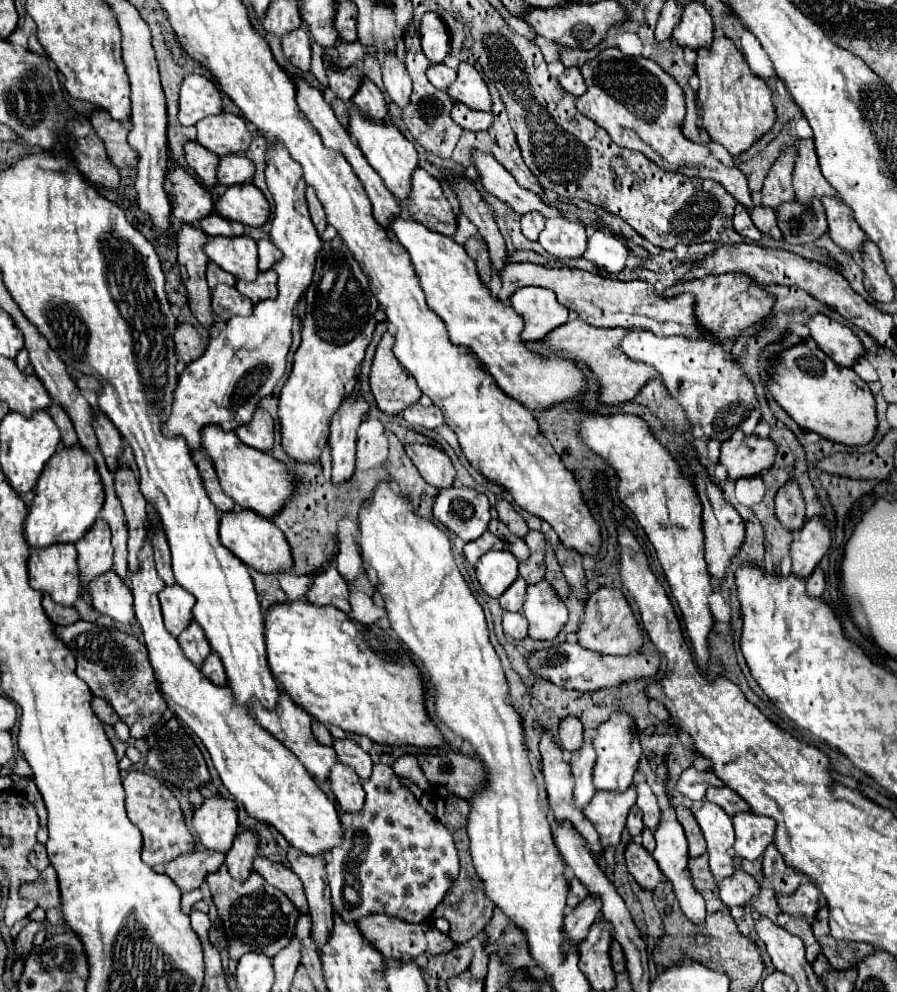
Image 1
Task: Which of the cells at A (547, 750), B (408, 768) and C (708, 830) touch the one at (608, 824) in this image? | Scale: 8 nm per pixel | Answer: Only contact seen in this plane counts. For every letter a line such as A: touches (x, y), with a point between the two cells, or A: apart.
A: touches (594, 828)
B: apart
C: apart

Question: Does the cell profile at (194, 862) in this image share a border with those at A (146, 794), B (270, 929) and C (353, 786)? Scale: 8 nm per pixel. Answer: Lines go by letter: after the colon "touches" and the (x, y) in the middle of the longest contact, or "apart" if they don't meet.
A: touches (179, 856)
B: touches (214, 871)
C: apart

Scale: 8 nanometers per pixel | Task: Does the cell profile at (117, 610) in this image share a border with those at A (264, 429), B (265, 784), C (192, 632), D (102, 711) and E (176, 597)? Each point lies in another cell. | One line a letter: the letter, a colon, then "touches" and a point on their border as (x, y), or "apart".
A: apart
B: touches (133, 602)
C: apart
D: apart
E: apart

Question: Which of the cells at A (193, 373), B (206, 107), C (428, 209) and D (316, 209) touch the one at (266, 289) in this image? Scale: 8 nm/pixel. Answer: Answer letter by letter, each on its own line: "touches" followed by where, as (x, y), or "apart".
A: touches (277, 288)
B: apart
C: apart
D: apart

